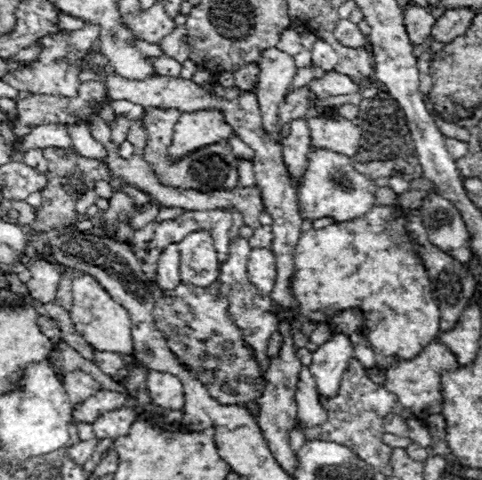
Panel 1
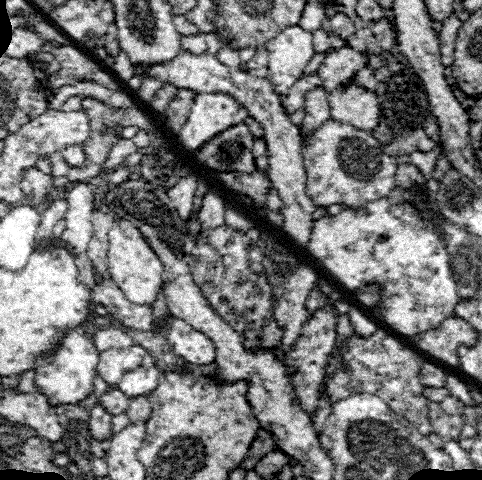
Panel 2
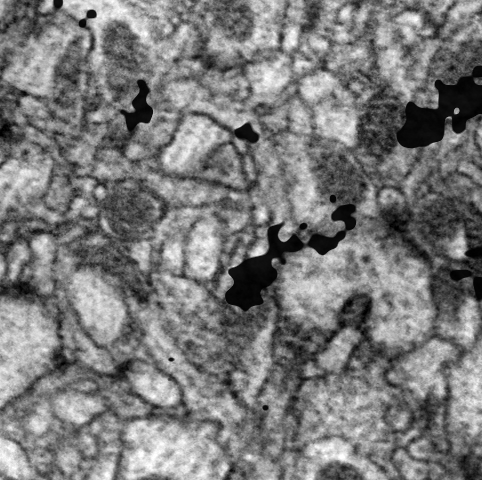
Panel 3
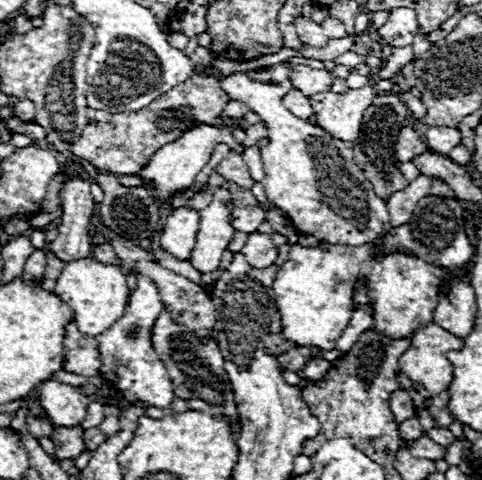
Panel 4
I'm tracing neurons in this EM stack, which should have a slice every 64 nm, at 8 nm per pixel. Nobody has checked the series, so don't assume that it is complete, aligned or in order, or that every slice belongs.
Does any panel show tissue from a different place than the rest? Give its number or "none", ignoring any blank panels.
none

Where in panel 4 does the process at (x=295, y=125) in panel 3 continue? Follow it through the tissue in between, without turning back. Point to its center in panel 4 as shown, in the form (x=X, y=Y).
(x=300, y=106)

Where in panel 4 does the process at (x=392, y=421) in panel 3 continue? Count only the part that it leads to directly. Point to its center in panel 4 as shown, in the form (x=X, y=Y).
(x=402, y=406)

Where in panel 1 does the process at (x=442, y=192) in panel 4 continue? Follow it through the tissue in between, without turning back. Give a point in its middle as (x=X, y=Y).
(x=478, y=192)

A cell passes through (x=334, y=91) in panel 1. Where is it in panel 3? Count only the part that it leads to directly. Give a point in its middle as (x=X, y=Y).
(x=322, y=84)

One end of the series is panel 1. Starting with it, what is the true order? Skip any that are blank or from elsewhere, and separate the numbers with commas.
1, 2, 3, 4

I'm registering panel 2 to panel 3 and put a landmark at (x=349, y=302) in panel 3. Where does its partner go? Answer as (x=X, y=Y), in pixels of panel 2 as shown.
(x=364, y=282)

